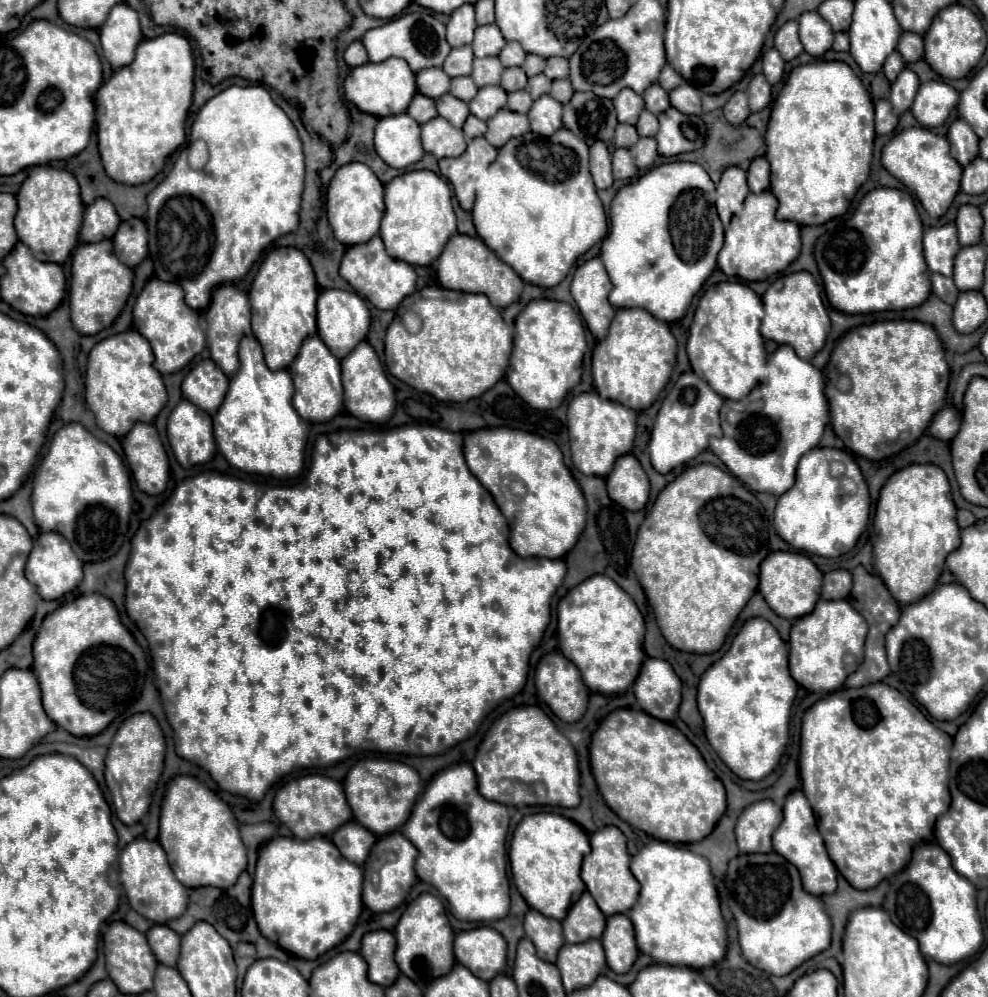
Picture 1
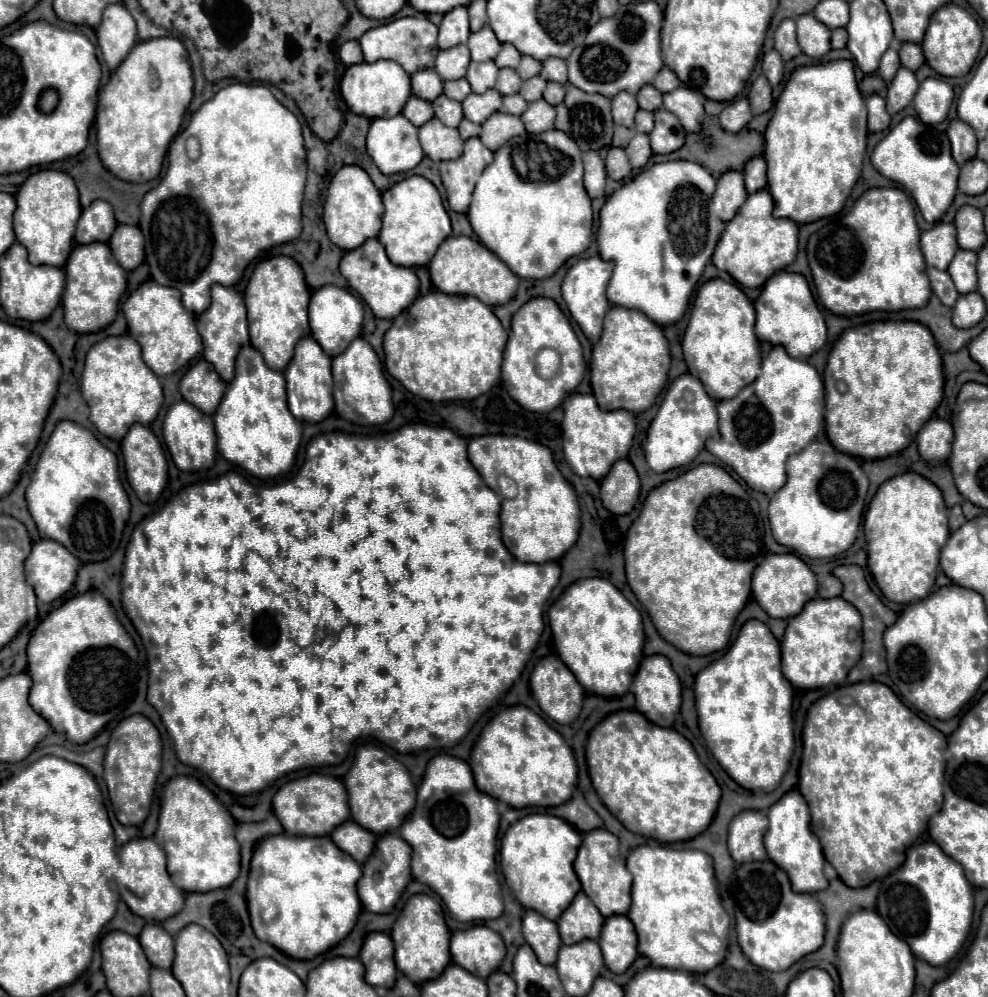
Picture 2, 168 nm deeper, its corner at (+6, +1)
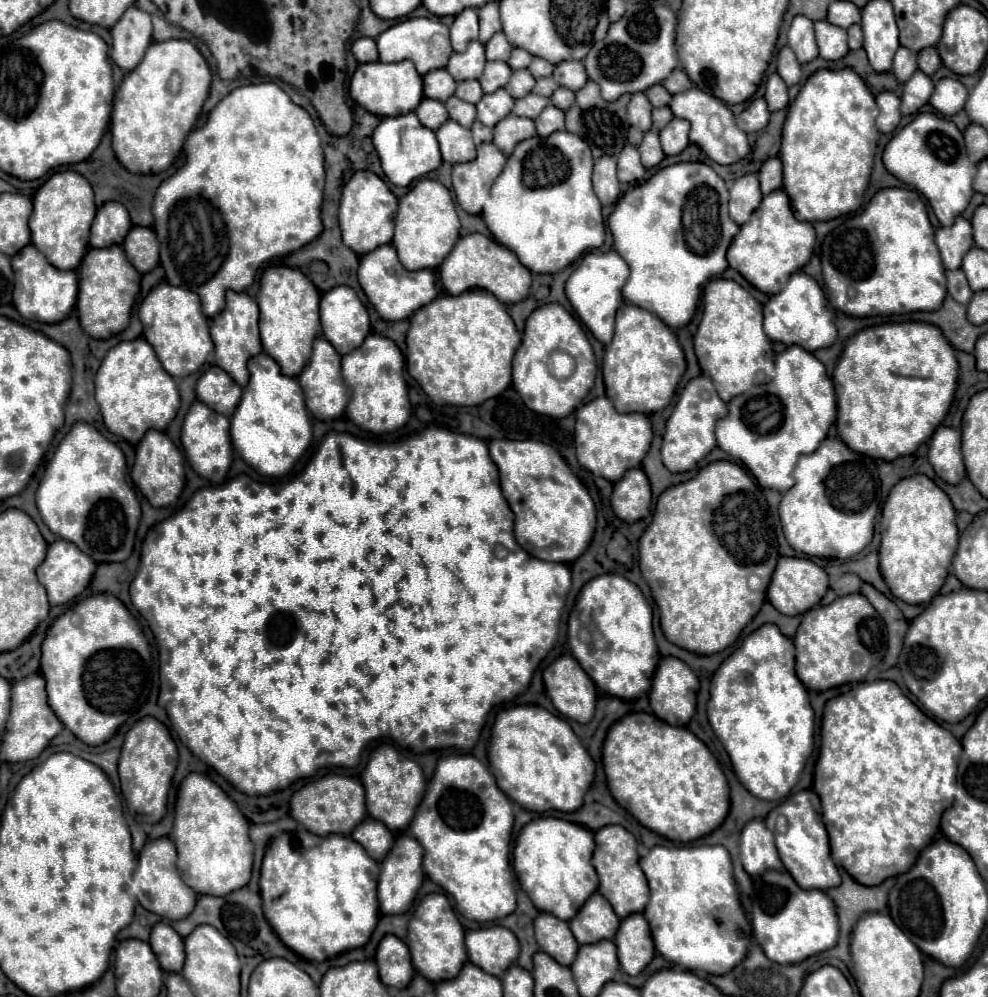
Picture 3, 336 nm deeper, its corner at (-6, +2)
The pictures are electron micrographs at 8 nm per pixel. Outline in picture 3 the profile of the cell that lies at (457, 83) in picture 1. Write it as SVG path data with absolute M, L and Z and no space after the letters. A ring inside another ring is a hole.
M464 80L456 86L456 96L460 100L466 100L470 104L476 104L480 98L482 98L482 88L480 88L480 82L478 80Z

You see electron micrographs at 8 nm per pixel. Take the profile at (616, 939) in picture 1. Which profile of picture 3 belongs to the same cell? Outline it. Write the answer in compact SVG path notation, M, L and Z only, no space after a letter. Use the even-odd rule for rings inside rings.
M630 914L620 922L616 932L618 960L626 974L636 976L654 958L654 942L650 926L642 914Z

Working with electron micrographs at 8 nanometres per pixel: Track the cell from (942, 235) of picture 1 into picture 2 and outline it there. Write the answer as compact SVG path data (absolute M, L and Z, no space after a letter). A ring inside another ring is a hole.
M936 223L932 229L922 231L920 245L922 245L926 265L946 271L958 249L954 223Z

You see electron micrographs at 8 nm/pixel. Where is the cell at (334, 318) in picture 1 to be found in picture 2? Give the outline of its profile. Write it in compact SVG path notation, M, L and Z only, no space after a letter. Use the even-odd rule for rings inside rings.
M336 285L320 287L312 293L308 317L312 337L320 343L322 351L328 357L340 355L350 345L350 341L360 335L360 329L362 329L362 305L360 305L360 301L348 289L342 289Z

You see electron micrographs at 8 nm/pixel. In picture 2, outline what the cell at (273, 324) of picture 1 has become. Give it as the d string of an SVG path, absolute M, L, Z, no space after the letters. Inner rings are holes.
M272 257L260 261L248 281L244 301L248 309L248 329L252 347L256 347L262 353L270 369L284 371L294 355L296 343L302 337L310 335L308 325L310 289L304 281L300 265L290 257Z

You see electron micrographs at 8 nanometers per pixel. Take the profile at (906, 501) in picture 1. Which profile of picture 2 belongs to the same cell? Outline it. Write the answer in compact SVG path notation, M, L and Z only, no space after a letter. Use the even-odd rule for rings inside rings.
M902 473L880 485L864 517L868 541L868 569L882 595L894 603L914 603L924 599L936 579L940 549L948 529L948 509L940 489L918 473Z

